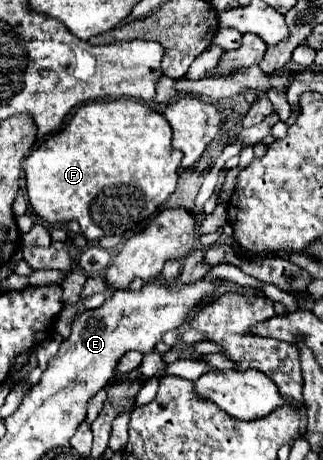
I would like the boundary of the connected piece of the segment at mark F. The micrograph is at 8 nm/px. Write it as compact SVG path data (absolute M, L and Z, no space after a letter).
M110 99L78 107L64 131L48 135L26 159L26 191L34 213L48 223L78 221L84 237L90 241L134 229L176 191L183 153L172 149L170 139L172 131L166 119L140 101Z

